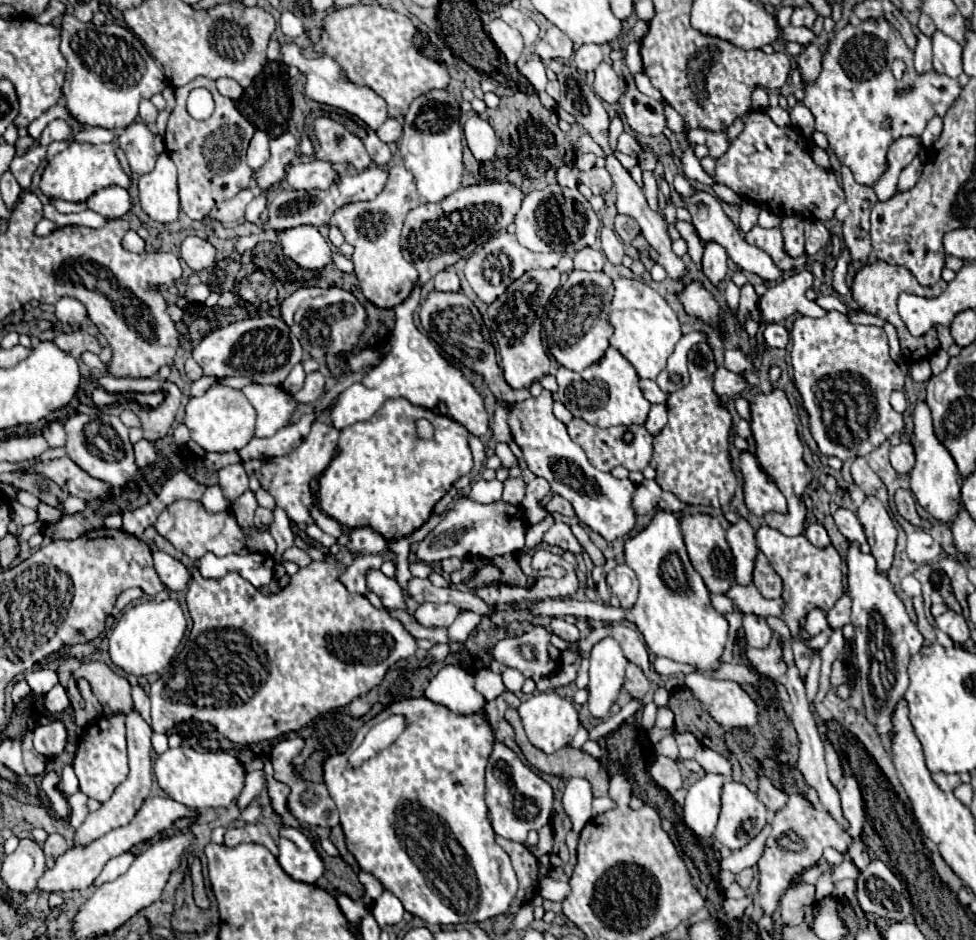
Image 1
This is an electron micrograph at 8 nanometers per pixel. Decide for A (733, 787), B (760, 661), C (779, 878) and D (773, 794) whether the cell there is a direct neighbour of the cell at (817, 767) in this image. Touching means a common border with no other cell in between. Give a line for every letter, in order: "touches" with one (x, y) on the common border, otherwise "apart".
A: apart
B: touches (784, 660)
C: touches (833, 819)
D: apart

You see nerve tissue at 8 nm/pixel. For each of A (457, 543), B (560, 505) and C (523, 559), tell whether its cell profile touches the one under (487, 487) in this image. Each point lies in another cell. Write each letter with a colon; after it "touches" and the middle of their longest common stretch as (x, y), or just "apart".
A: touches (479, 502)
B: apart
C: apart

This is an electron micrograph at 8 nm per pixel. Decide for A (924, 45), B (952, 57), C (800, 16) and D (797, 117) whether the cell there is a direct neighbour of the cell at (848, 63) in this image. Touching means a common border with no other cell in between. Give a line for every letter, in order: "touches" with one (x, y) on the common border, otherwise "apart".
A: touches (914, 67)
B: touches (944, 74)
C: apart
D: touches (812, 113)

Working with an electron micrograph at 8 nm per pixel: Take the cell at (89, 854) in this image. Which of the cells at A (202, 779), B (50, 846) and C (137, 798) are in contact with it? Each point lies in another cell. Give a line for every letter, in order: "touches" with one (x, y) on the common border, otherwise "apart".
A: touches (182, 803)
B: touches (58, 857)
C: touches (113, 828)

